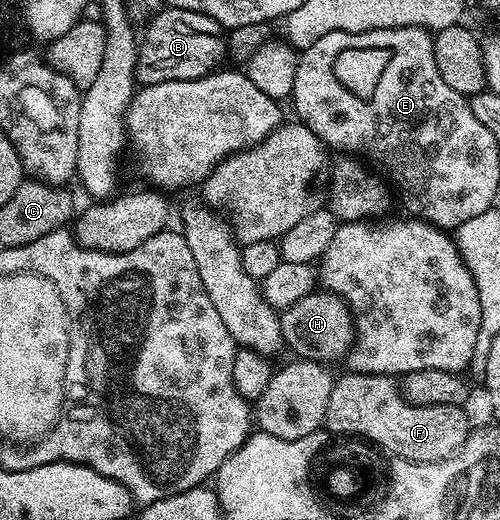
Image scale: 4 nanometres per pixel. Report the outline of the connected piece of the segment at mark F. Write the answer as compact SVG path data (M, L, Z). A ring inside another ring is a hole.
M357 374L350 378L348 384L333 382L332 392L326 401L326 417L324 427L336 437L359 437L369 443L389 445L391 454L406 457L410 463L440 463L444 459L452 459L468 439L470 425L468 415L463 406L454 404L412 404L404 399L395 378L387 375Z

